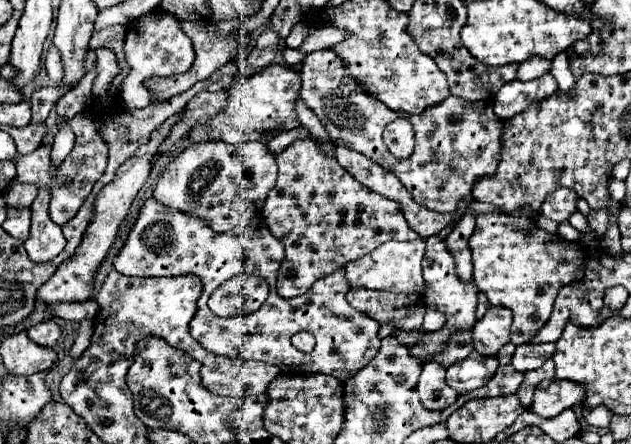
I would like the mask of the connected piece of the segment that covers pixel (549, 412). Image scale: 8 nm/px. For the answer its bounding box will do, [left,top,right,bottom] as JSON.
[530,378,584,418]

